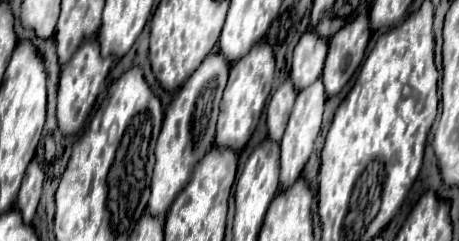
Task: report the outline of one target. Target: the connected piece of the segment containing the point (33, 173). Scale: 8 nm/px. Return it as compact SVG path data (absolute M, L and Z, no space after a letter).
M30 161L28 169L26 169L26 177L22 179L22 189L18 191L18 209L22 213L22 219L26 221L26 225L32 223L34 213L36 213L36 205L42 193L42 179L44 179L44 171L38 165L38 161Z

